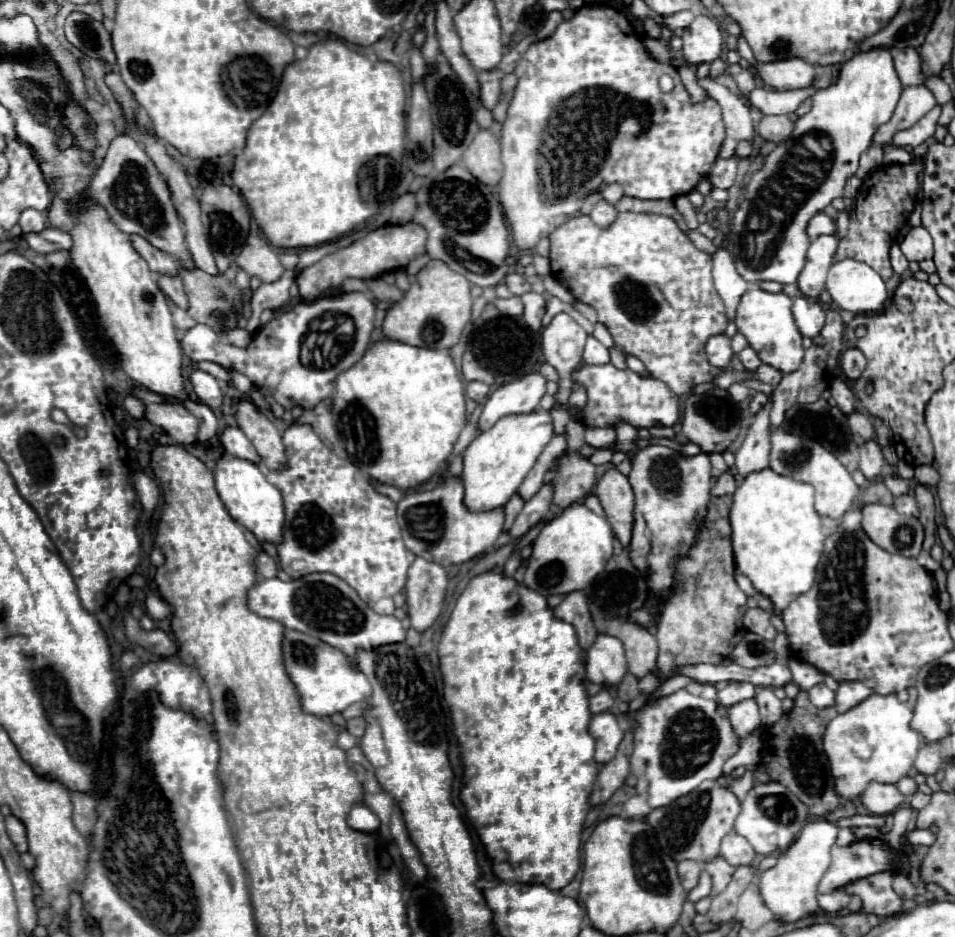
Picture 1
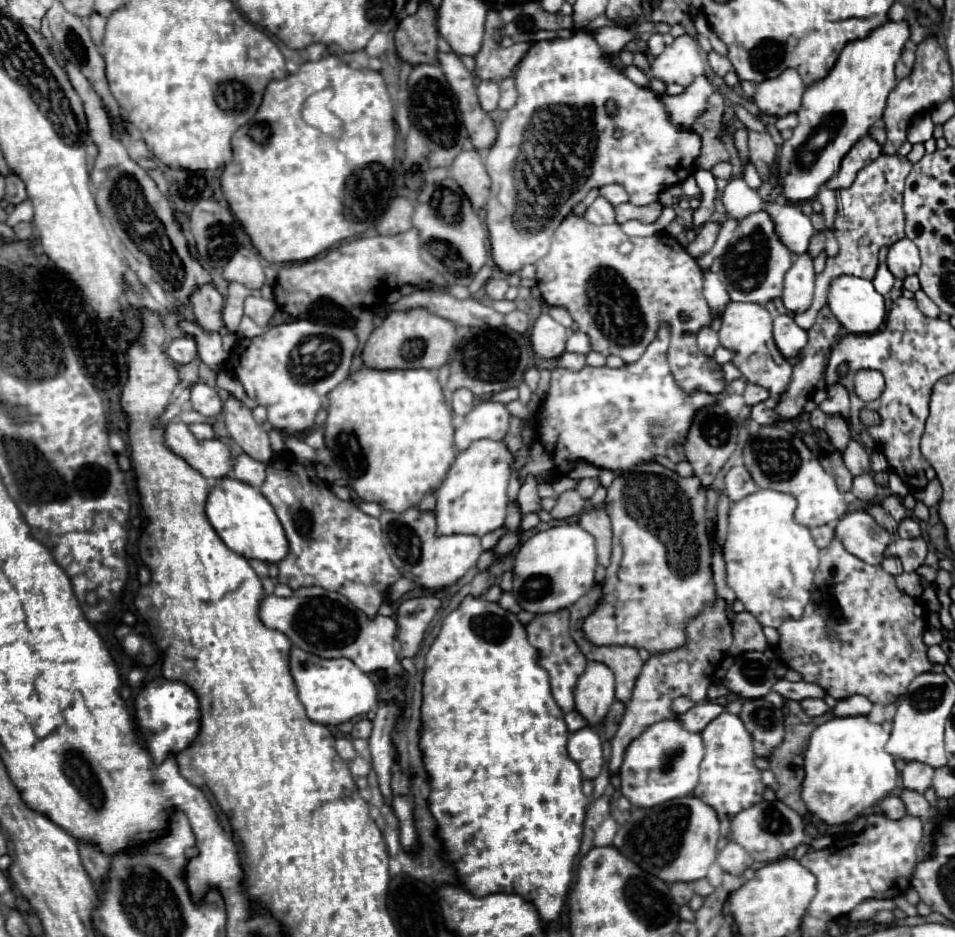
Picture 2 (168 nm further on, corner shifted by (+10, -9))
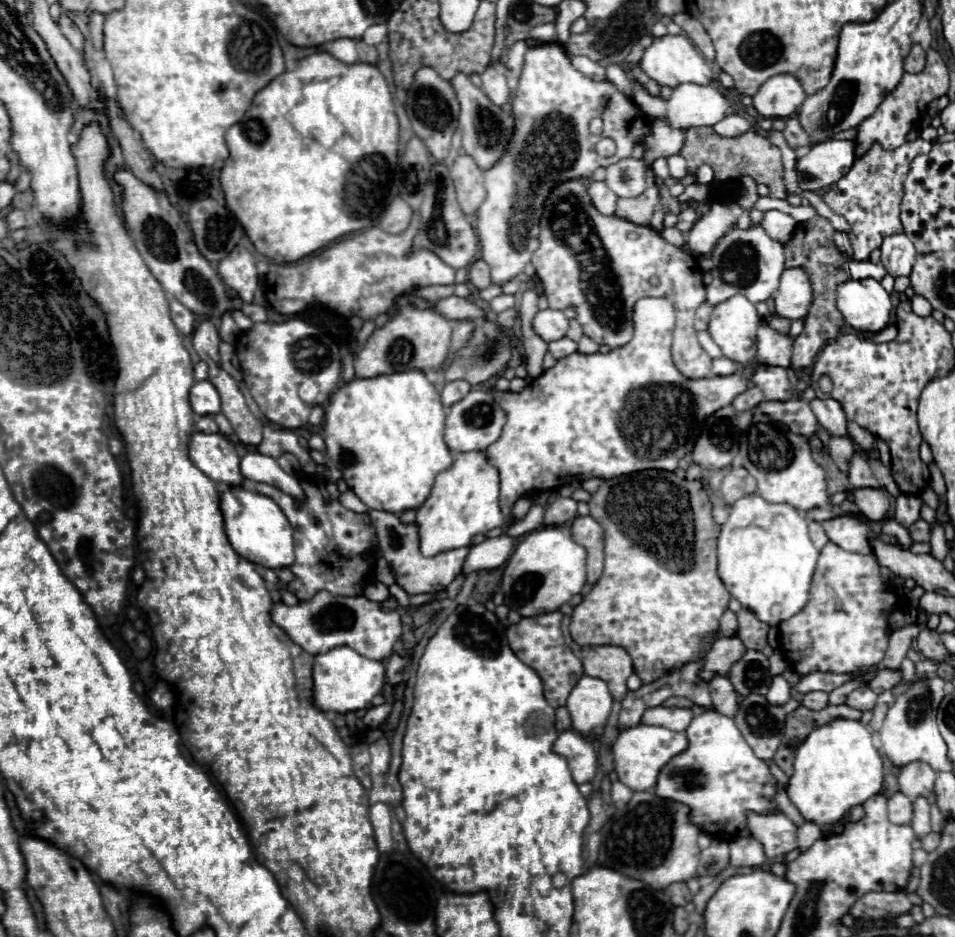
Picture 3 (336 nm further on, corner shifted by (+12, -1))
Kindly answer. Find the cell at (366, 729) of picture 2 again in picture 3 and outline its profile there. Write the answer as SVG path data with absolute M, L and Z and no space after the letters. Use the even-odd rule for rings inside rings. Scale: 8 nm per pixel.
M382 703L382 705L378 705L378 707L370 707L370 709L366 711L362 723L364 723L366 727L370 727L370 729L376 729L376 727L380 727L380 725L390 717L390 713L392 713L392 703Z

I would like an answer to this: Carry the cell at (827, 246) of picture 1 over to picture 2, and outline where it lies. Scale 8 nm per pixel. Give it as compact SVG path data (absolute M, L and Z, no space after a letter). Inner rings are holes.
M810 253L798 255L784 279L782 301L788 311L802 313L810 307L814 295L814 277L814 257Z

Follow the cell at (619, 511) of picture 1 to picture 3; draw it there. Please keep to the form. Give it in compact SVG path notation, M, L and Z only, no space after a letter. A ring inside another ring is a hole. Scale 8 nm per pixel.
M576 517L570 525L572 539L578 545L584 545L586 557L586 583L594 585L602 575L604 563L604 531L592 517Z

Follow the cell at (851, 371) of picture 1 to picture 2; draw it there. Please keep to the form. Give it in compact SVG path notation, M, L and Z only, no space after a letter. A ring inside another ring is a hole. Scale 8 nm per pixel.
M830 385L828 387L828 399L820 403L820 409L826 415L842 415L844 419L850 417L850 397L844 385Z

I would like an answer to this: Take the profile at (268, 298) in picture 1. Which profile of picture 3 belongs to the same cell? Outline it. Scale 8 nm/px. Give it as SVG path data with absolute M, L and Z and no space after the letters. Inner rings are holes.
M244 303L242 305L242 313L248 315L254 323L264 323L268 317L266 317L266 309L262 305L254 305L254 303Z

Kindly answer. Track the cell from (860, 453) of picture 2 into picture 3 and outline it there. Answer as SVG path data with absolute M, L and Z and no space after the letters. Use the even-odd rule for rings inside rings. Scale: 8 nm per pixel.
M856 453L850 461L850 471L848 471L848 479L850 479L850 485L852 489L862 489L862 487L870 487L870 489L878 489L880 483L874 479L872 475L872 469L868 465L868 461Z

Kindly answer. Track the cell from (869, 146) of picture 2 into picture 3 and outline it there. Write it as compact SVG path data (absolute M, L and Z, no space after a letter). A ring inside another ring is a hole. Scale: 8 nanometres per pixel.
M822 141L808 149L796 163L798 185L804 191L828 189L840 181L854 165L852 141Z

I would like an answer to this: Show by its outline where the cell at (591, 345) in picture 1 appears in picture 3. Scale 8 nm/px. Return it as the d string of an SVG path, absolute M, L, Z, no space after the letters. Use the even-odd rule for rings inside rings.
M562 337L558 341L550 341L548 343L548 351L554 355L554 359L562 359L562 357L574 353L576 349L578 349L576 343L572 339L568 339L568 337Z

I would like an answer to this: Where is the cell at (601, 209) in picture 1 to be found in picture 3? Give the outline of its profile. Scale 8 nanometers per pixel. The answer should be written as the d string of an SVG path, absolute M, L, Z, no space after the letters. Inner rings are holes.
M590 181L588 195L592 197L592 203L596 205L596 209L600 213L604 213L604 215L612 215L614 213L618 197L604 185L604 181Z

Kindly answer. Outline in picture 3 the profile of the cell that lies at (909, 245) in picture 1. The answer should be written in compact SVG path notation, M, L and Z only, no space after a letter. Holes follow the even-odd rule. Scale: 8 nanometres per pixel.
M904 233L888 235L882 241L880 251L882 251L882 265L892 277L910 275L914 259L916 259L916 251L912 241Z

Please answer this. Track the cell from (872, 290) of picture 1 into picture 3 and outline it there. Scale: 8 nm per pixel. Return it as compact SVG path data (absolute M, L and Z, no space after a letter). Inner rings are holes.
M850 279L838 287L838 309L856 331L878 333L890 323L892 301L878 281Z

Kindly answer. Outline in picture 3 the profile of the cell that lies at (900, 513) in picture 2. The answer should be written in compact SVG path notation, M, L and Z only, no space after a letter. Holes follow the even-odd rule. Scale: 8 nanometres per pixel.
M898 495L896 497L896 509L894 509L894 519L904 525L906 529L920 519L920 507L924 501L920 495Z

